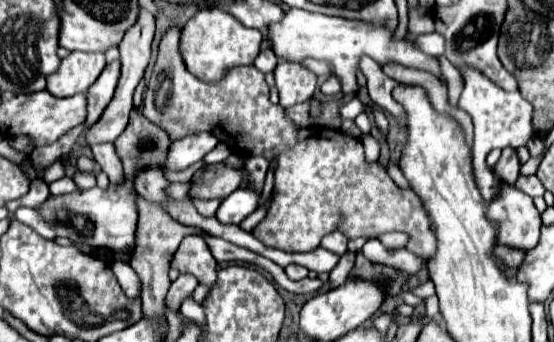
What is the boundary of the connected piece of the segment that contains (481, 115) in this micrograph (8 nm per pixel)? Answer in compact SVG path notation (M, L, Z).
M461 68L461 76L465 80L465 88L459 98L459 106L471 114L473 126L475 126L475 138L473 138L475 180L477 180L477 186L481 190L481 196L485 198L485 202L491 202L493 196L497 196L497 182L491 176L491 172L487 170L487 164L485 164L487 152L495 147L503 149L509 145L513 148L525 146L533 136L533 132L531 132L533 108L519 94L519 90L507 92L503 88L497 88L497 84L493 84L487 76L481 76L481 72L477 72L477 68Z

